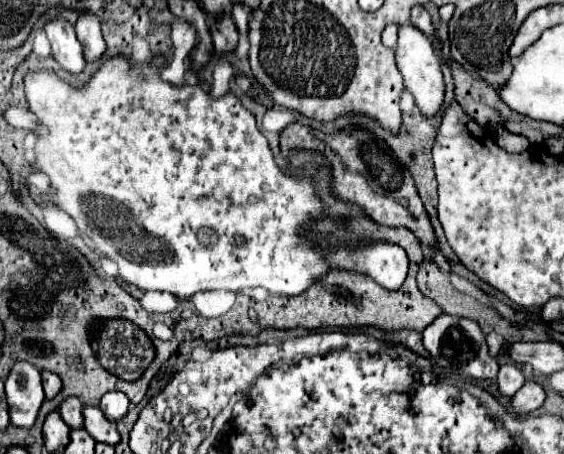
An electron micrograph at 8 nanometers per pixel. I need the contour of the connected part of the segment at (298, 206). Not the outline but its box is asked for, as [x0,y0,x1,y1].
[25,55,409,299]

